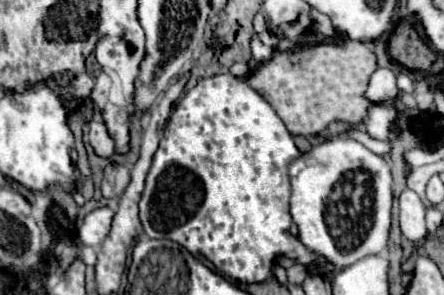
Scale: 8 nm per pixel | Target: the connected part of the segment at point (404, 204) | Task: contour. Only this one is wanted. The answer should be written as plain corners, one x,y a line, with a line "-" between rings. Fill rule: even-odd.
405,189
399,197
399,221
401,221
401,233
405,239
419,243
427,237
427,227
425,227
425,205
419,199
417,193
411,189

